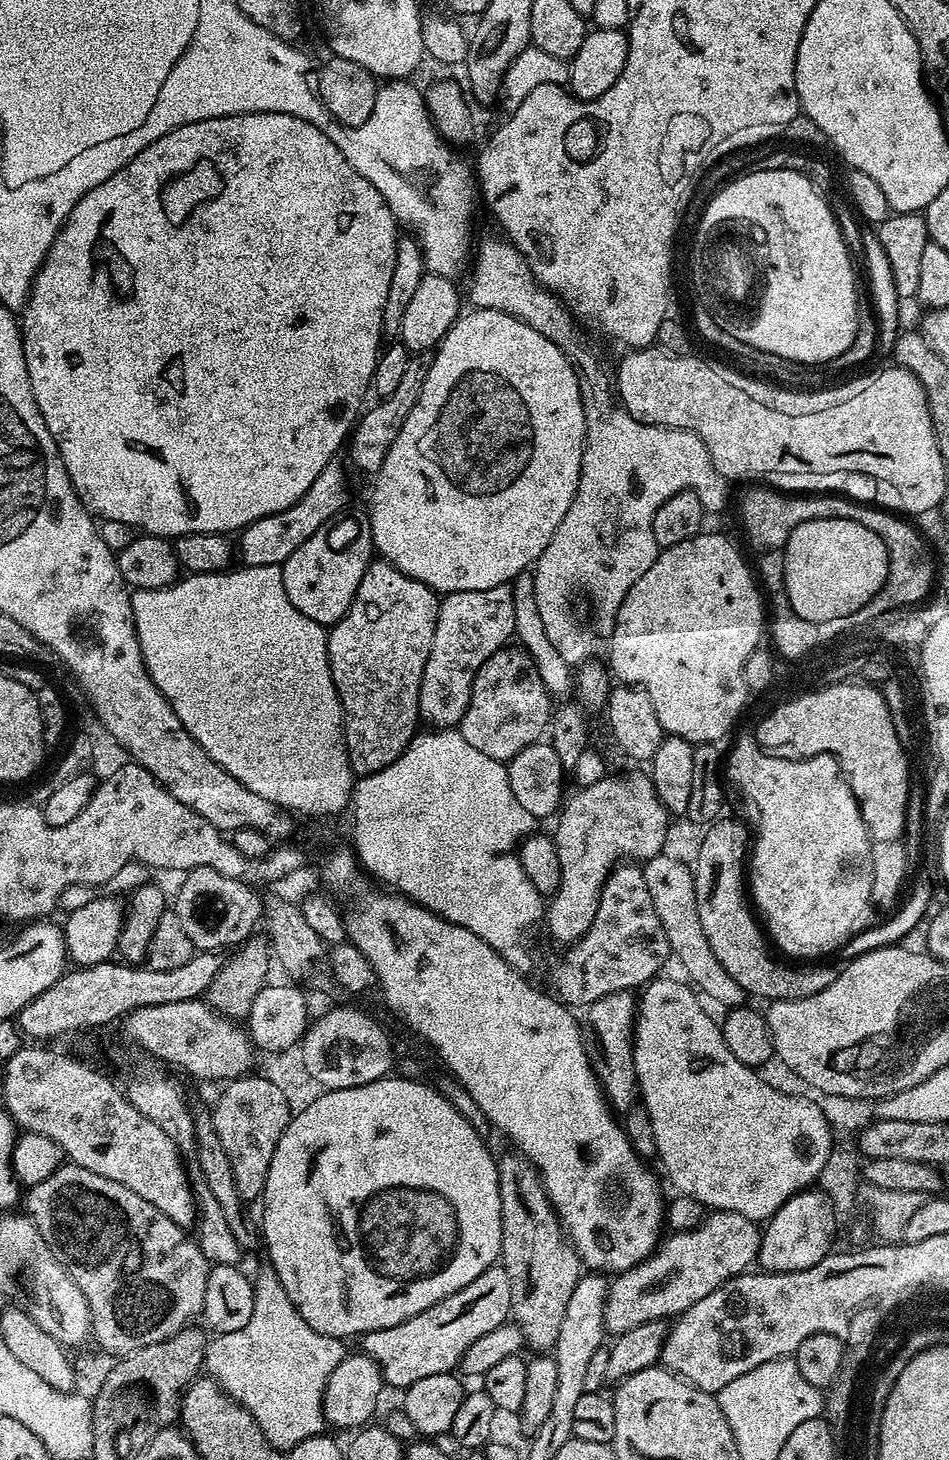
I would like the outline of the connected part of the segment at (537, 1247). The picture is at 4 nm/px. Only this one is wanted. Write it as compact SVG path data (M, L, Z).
M511 1154L500 1156L500 1197L502 1198L502 1242L500 1243L499 1263L503 1265L510 1278L510 1313L511 1319L520 1327L524 1335L524 1343L536 1354L548 1354L553 1351L558 1342L558 1330L562 1326L562 1317L566 1315L566 1306L574 1293L576 1283L582 1277L580 1255L572 1249L572 1244L564 1235L560 1220L556 1217L548 1195L544 1193L544 1184L540 1173L532 1167L526 1156Z

